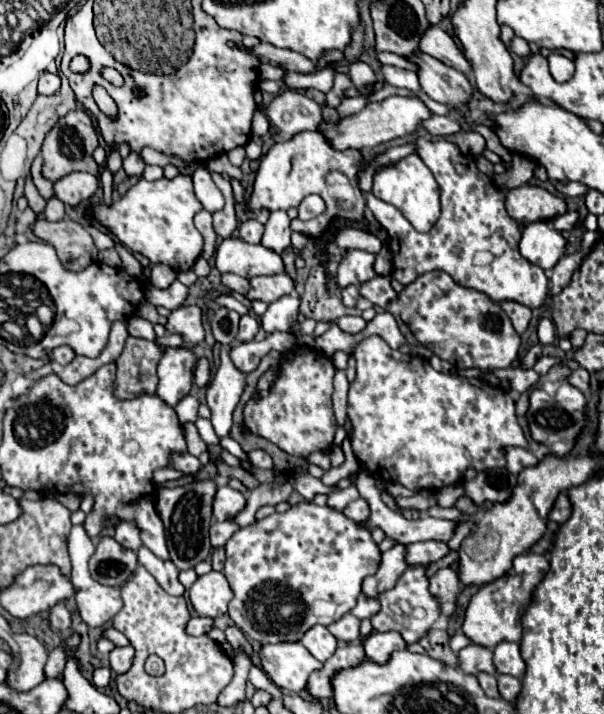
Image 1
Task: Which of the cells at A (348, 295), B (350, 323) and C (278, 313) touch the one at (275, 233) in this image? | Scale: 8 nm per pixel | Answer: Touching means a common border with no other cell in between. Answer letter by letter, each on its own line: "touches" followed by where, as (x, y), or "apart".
A: apart
B: apart
C: apart

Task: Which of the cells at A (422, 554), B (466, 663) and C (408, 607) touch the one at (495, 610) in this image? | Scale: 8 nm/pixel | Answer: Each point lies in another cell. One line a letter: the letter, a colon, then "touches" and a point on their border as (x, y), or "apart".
A: apart
B: touches (482, 644)
C: apart

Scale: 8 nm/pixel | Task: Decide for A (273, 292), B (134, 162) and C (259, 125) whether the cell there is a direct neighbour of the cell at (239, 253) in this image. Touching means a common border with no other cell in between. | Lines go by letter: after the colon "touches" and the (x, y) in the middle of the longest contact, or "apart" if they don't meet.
A: touches (266, 275)
B: apart
C: apart

